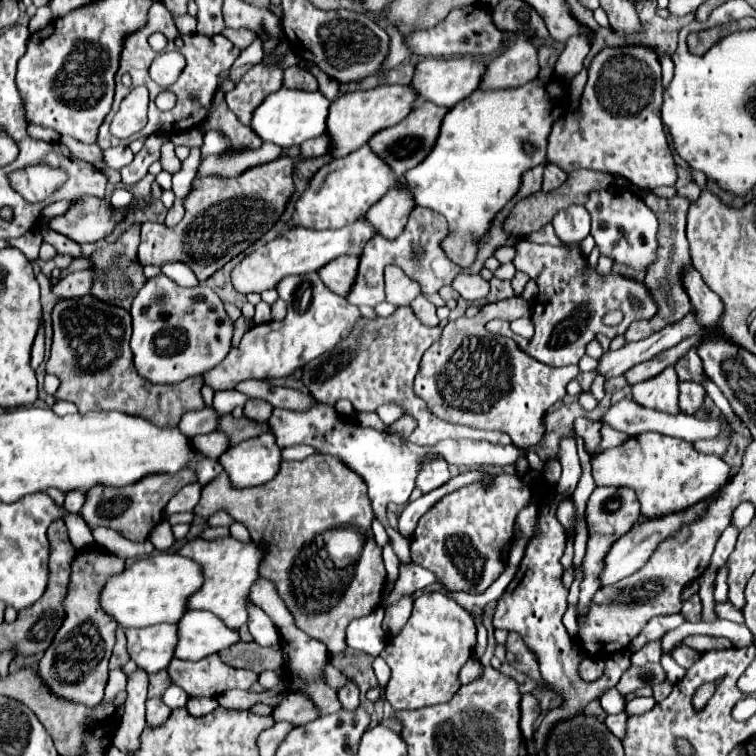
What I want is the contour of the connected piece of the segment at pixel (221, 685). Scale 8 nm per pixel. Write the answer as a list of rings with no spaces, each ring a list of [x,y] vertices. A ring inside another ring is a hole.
[[[210,654],[198,662],[174,658],[168,666],[168,676],[170,684],[180,686],[190,698],[218,698],[222,692],[232,688],[250,690],[252,684],[258,682],[254,672],[228,666],[218,654]]]

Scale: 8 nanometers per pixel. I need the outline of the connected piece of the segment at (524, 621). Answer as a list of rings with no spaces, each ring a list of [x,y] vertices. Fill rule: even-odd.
[[[564,436],[560,438],[560,450],[558,450],[558,462],[562,466],[562,478],[554,490],[554,496],[542,504],[542,520],[538,520],[538,538],[534,538],[530,542],[530,546],[526,548],[524,560],[516,572],[516,578],[508,584],[506,592],[502,594],[502,598],[498,600],[496,612],[494,612],[494,628],[506,628],[506,630],[514,630],[518,632],[526,646],[536,654],[538,662],[540,662],[540,670],[544,680],[548,682],[546,686],[550,686],[552,690],[556,690],[562,696],[562,706],[554,708],[546,714],[544,722],[540,724],[534,740],[538,744],[538,752],[542,752],[544,744],[546,744],[546,736],[550,732],[550,724],[554,724],[554,720],[558,720],[558,716],[574,716],[574,712],[582,712],[584,706],[594,700],[600,698],[600,694],[606,688],[612,688],[618,684],[620,676],[631,666],[630,657],[632,651],[624,648],[616,654],[610,654],[606,658],[606,670],[604,676],[596,682],[584,682],[578,674],[578,666],[580,666],[580,648],[572,642],[572,638],[568,636],[564,624],[562,624],[562,616],[568,608],[568,590],[562,586],[562,564],[560,558],[564,554],[564,544],[566,544],[566,534],[562,524],[556,520],[556,504],[560,498],[570,496],[576,490],[576,484],[580,480],[582,468],[580,468],[580,458],[576,452],[576,440],[572,436]]]

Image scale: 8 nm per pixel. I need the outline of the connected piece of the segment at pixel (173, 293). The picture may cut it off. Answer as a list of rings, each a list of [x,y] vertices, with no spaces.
[[[164,274],[148,278],[136,294],[132,308],[132,340],[134,364],[150,382],[174,384],[188,376],[204,374],[220,364],[230,352],[234,322],[224,310],[218,294],[208,286],[182,288]]]

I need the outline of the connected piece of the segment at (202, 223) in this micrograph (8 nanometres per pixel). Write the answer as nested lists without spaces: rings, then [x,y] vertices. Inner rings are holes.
[[[318,136],[300,146],[298,156],[280,156],[278,160],[252,166],[236,178],[224,176],[204,176],[196,178],[190,194],[184,198],[184,218],[178,226],[166,228],[158,222],[142,224],[142,244],[138,248],[140,264],[156,264],[162,266],[166,262],[180,260],[188,264],[200,282],[210,278],[216,270],[220,270],[226,262],[242,254],[252,242],[262,238],[282,216],[288,200],[294,194],[292,172],[298,160],[308,160],[316,156],[330,154],[332,144],[330,136]]]

